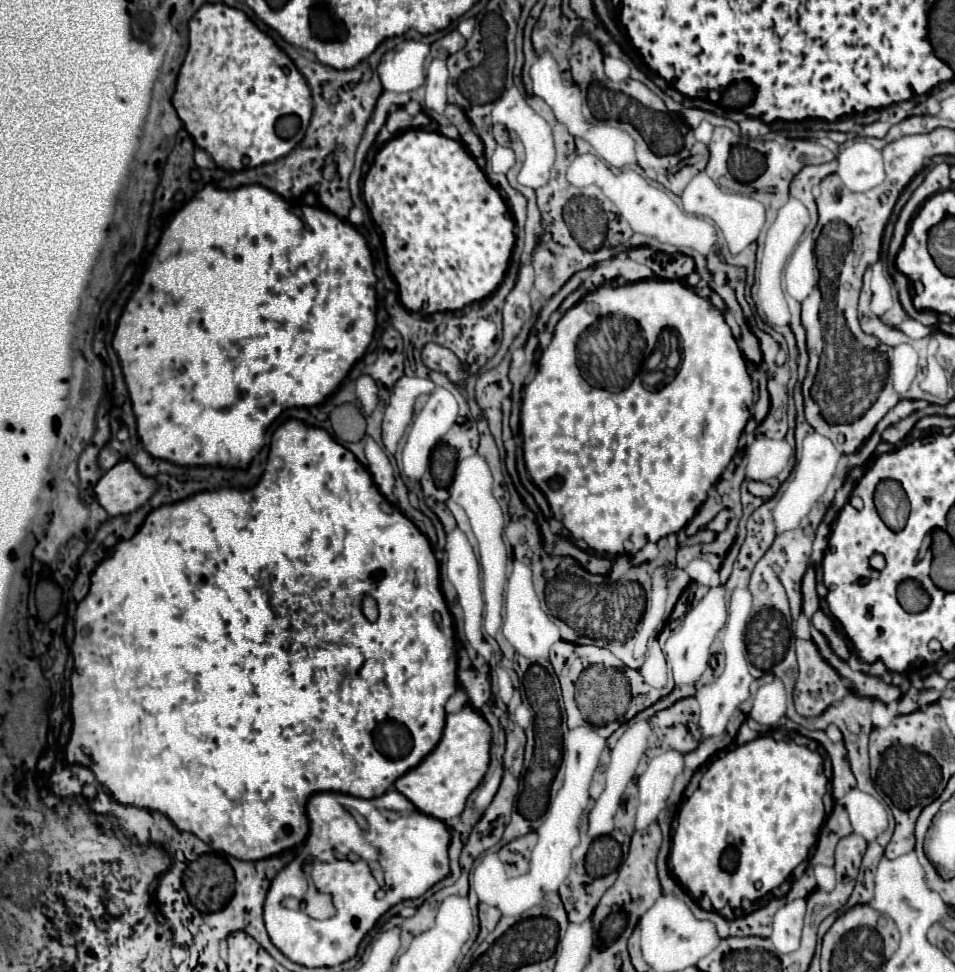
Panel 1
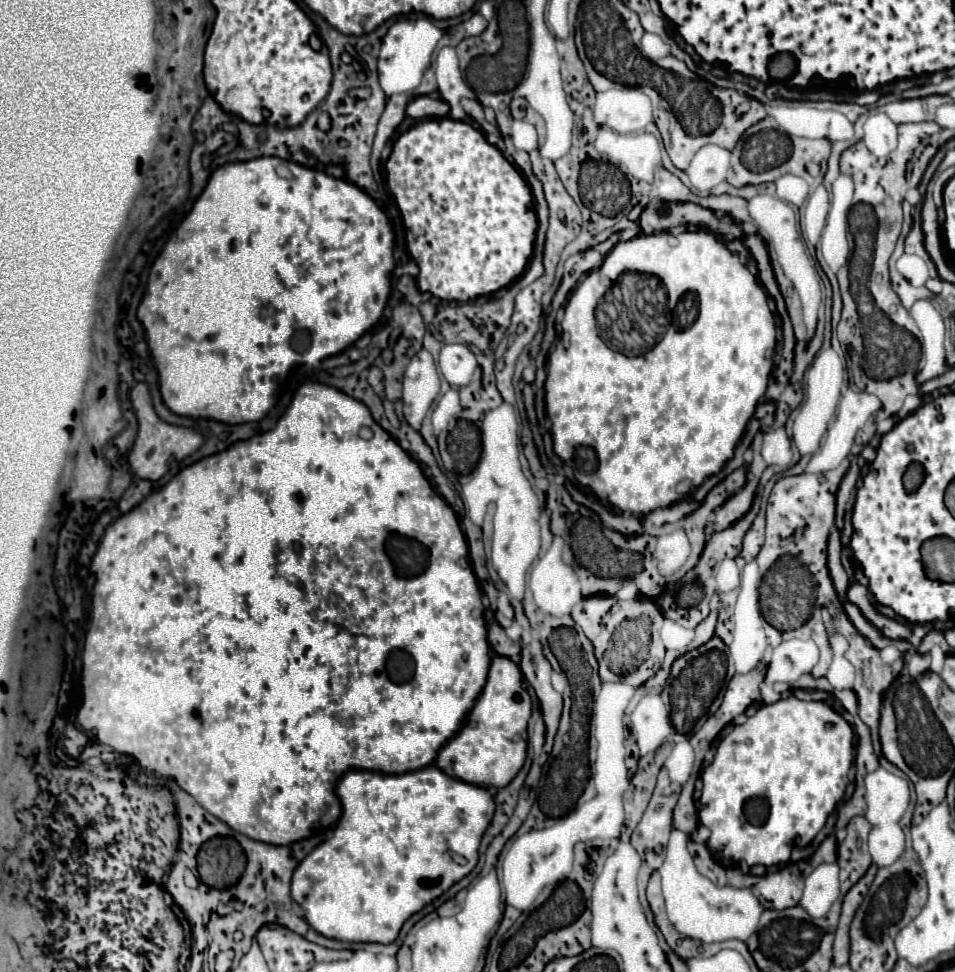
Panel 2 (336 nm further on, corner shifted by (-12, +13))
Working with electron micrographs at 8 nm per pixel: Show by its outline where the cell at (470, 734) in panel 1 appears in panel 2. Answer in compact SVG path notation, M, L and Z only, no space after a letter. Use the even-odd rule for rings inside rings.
M495 655L487 685L483 687L467 723L461 727L437 757L437 767L447 775L481 785L487 789L499 789L511 783L527 757L527 721L531 717L531 697L523 687L521 669L509 657Z

